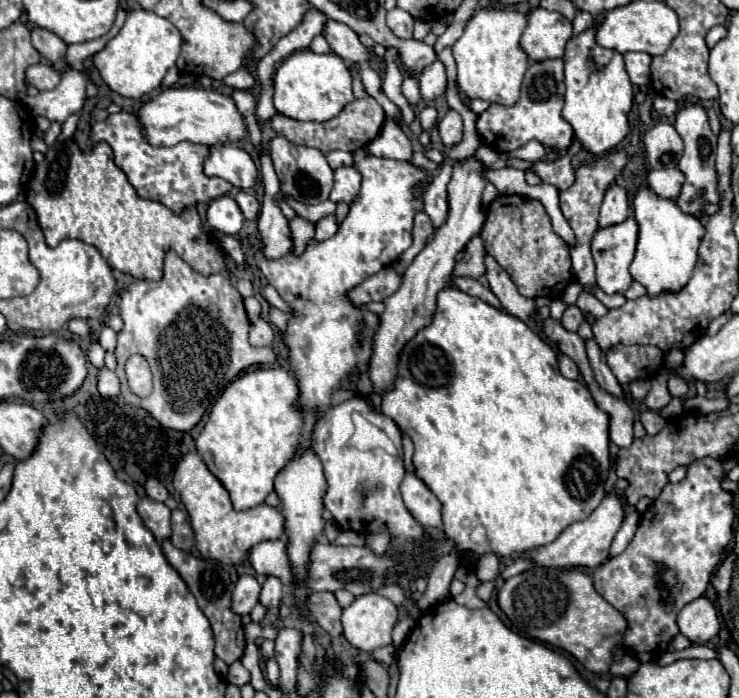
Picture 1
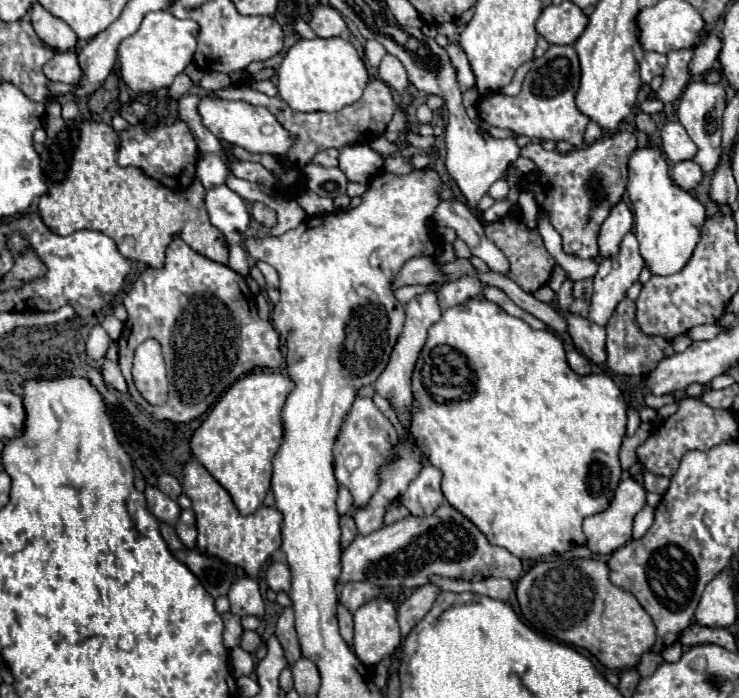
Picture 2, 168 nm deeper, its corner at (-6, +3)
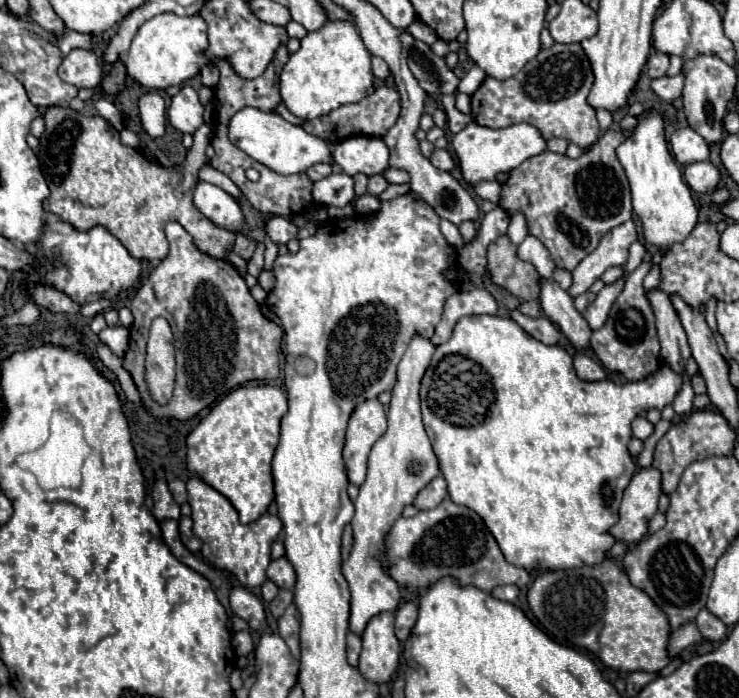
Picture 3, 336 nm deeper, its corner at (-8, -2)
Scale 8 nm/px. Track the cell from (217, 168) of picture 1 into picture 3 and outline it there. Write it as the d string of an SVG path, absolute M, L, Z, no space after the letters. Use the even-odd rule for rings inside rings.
M189 85L181 87L179 93L171 97L167 117L175 129L183 133L195 133L197 127L203 125L203 105L199 103L197 91Z

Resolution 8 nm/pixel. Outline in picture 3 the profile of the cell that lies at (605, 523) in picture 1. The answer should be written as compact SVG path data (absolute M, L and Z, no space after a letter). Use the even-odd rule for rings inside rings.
M647 467L633 475L623 495L619 523L613 525L611 529L617 541L639 543L647 535L647 523L657 513L659 495L661 495L659 469Z

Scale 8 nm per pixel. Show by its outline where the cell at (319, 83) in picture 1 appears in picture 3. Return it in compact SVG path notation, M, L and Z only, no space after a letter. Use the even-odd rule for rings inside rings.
M327 21L321 29L309 31L301 39L299 51L295 51L281 71L281 97L287 109L301 119L315 119L347 103L357 103L375 91L371 71L371 53L365 49L355 25L351 21Z

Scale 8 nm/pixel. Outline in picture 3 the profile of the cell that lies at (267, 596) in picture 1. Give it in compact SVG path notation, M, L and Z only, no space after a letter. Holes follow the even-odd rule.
M279 557L279 559L271 561L271 565L267 567L267 577L279 589L293 589L293 585L295 585L295 569L285 557Z

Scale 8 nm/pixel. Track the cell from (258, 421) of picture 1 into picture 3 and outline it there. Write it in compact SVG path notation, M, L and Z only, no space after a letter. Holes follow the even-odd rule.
M245 385L233 389L225 399L221 399L205 419L187 435L187 469L193 471L207 485L225 495L237 509L241 523L257 521L275 497L271 459L279 443L279 421L287 413L287 397L279 387L273 385Z

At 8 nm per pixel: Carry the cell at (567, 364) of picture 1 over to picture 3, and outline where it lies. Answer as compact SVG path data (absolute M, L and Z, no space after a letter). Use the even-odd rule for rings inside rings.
M585 353L575 357L575 371L577 371L577 377L581 377L583 381L601 381L607 377L603 365L595 357Z

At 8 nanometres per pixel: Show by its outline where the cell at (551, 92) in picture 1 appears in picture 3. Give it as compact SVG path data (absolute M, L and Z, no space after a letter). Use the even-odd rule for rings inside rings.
M553 43L549 49L541 49L517 75L499 81L485 77L481 87L471 95L471 115L479 125L501 129L515 123L531 123L541 129L545 139L565 137L571 143L587 149L599 135L599 123L595 109L587 103L587 95L593 87L593 71L589 59L579 43Z

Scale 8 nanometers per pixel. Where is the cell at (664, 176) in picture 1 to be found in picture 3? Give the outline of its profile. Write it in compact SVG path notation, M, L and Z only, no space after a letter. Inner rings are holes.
M699 161L685 169L685 181L697 193L711 193L719 187L721 173L711 161Z

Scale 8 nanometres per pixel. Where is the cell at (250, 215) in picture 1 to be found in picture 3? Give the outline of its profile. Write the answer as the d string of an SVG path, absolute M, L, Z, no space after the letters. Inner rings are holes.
M271 217L265 223L265 231L271 237L271 241L277 243L277 245L281 245L281 243L285 245L287 241L297 239L297 233L299 233L299 229L291 221L287 221L283 217Z

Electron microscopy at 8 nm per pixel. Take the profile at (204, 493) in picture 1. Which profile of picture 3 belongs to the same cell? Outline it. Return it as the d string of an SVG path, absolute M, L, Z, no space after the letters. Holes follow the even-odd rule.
M191 477L187 481L189 505L191 505L191 519L193 519L193 533L203 541L201 555L215 567L233 573L239 583L247 589L259 587L267 581L265 569L271 561L271 543L281 533L281 519L275 515L261 515L257 521L243 525L237 517L235 507L225 499L219 491L203 483L199 477Z

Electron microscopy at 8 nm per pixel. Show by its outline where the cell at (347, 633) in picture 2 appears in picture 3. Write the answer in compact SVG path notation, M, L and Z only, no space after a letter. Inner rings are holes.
M353 633L347 635L347 657L349 657L349 665L357 667L359 661L359 653L361 653L361 639Z

